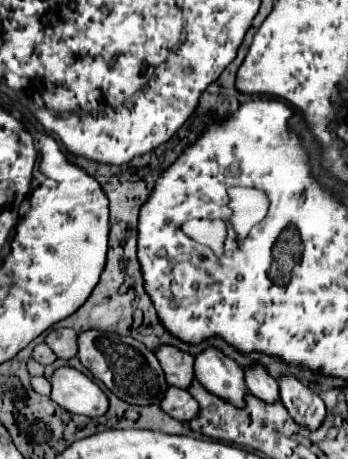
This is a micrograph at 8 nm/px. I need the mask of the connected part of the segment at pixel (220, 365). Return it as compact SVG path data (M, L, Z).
M208 349L200 353L194 361L196 379L208 389L208 393L228 401L230 405L244 407L248 387L244 381L244 371L228 357L224 357L216 349Z

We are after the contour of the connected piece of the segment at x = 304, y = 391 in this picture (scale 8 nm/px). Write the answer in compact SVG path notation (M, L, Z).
M282 377L280 397L284 407L288 409L288 413L298 425L304 425L308 431L320 429L326 417L326 407L324 401L314 391L310 391L294 377Z

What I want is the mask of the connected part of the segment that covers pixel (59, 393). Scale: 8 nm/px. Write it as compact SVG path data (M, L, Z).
M62 367L52 375L52 401L70 413L86 417L102 417L108 413L108 395L84 373Z

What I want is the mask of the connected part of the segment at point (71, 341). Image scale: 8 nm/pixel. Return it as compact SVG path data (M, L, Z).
M54 329L54 331L48 333L46 343L60 359L68 361L68 359L78 355L76 353L76 349L78 349L76 337L78 337L78 333L74 329Z

